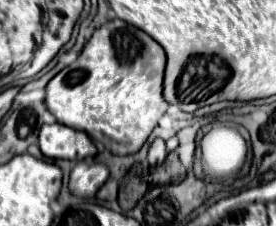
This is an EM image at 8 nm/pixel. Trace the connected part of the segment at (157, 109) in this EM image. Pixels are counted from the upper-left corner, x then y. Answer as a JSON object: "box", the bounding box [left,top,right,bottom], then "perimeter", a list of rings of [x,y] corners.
{"box":[45,18,169,156],"perimeter":[[[115,18],[97,28],[81,56],[47,84],[45,104],[59,124],[83,130],[117,156],[135,154],[169,108],[163,98],[165,50],[143,30]]]}

